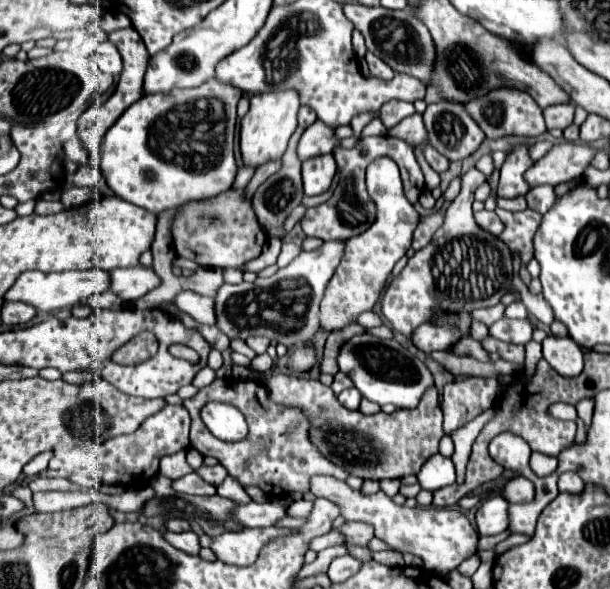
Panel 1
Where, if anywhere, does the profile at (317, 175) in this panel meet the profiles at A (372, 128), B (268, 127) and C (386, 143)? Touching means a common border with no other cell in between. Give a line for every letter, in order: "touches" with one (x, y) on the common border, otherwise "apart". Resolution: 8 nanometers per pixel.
A: apart
B: apart
C: touches (334, 160)

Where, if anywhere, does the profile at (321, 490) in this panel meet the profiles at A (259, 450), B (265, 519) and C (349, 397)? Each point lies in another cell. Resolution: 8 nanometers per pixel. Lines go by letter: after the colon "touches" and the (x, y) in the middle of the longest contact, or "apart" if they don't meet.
A: touches (324, 474)
B: apart
C: apart

